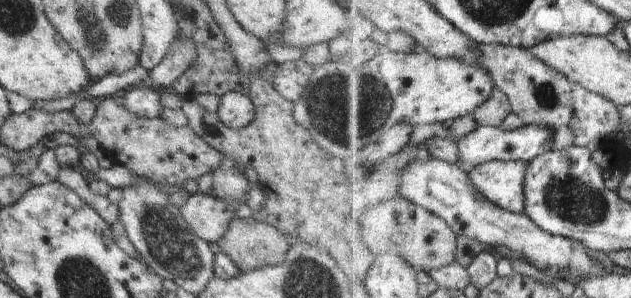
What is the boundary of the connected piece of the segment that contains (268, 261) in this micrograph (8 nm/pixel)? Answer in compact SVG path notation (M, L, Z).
M256 216L246 217L245 219L233 219L230 221L230 226L226 231L226 234L218 240L217 245L222 253L230 257L230 260L241 270L242 273L247 273L253 271L257 268L278 266L282 264L285 259L285 254L291 247L291 241L287 241L285 236L269 223L264 223L263 221L258 221Z

